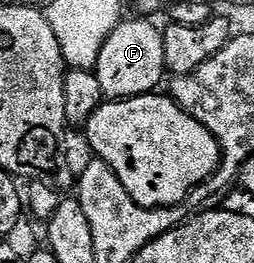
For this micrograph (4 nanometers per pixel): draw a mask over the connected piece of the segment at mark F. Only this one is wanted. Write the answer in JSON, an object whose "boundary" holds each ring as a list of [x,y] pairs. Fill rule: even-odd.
{"boundary":[[[123,19],[119,21],[118,26],[110,32],[100,51],[96,72],[100,79],[103,98],[142,97],[146,93],[155,92],[159,88],[157,85],[161,83],[162,76],[167,76],[163,30],[157,29],[153,20],[137,20]]]}

